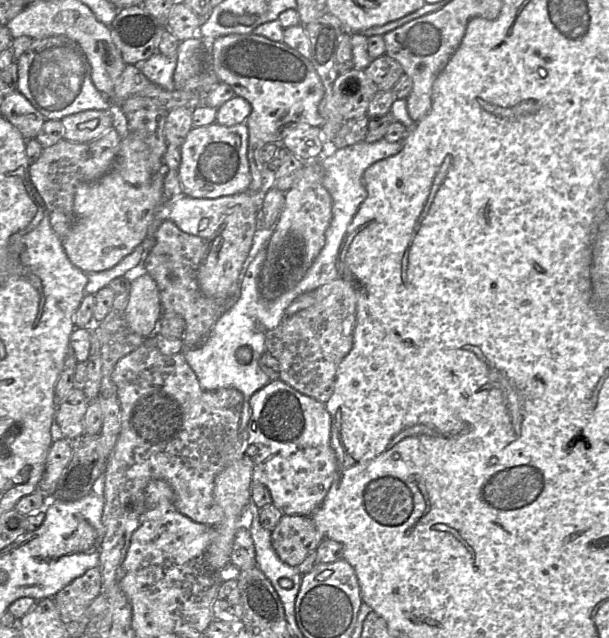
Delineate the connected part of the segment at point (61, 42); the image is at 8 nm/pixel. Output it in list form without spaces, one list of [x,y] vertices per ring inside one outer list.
[[[63,35],[32,39],[30,46],[16,60],[18,79],[16,90],[19,91],[44,117],[45,120],[62,118],[85,110],[108,110],[113,118],[113,128],[121,139],[129,135],[128,123],[121,104],[116,104],[103,95],[93,84],[91,66],[80,45]]]

